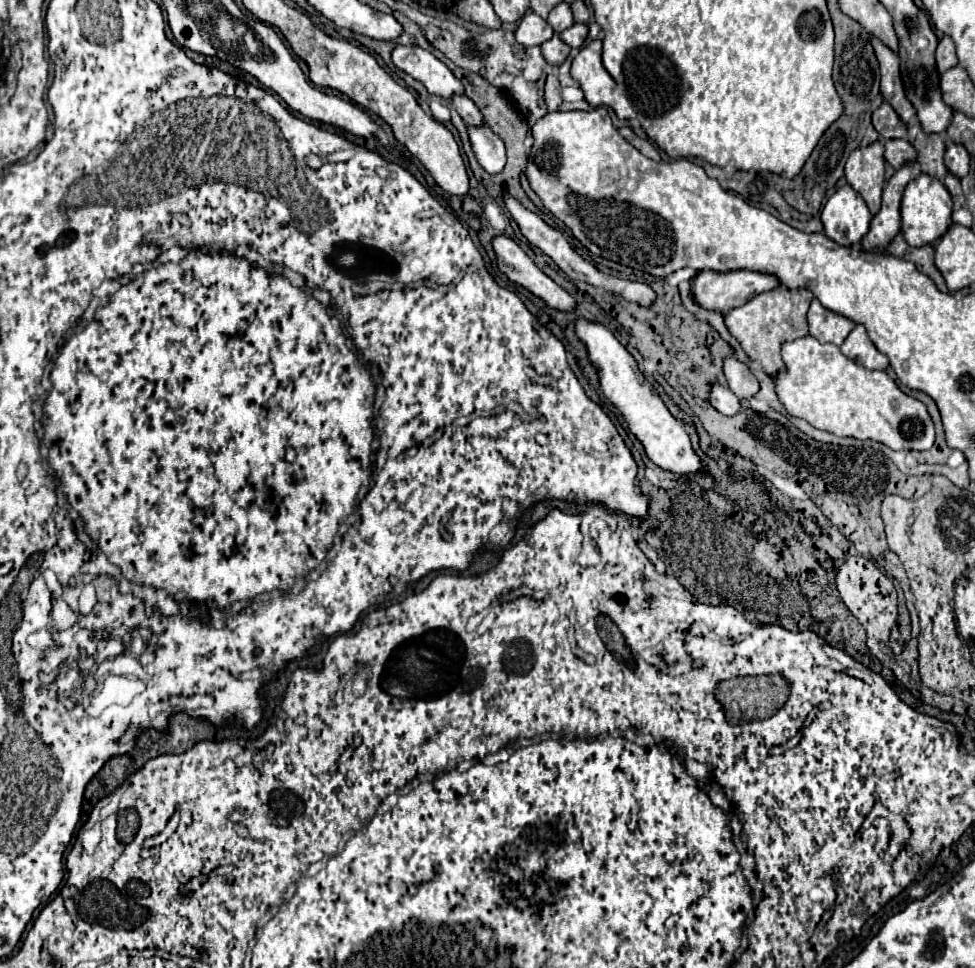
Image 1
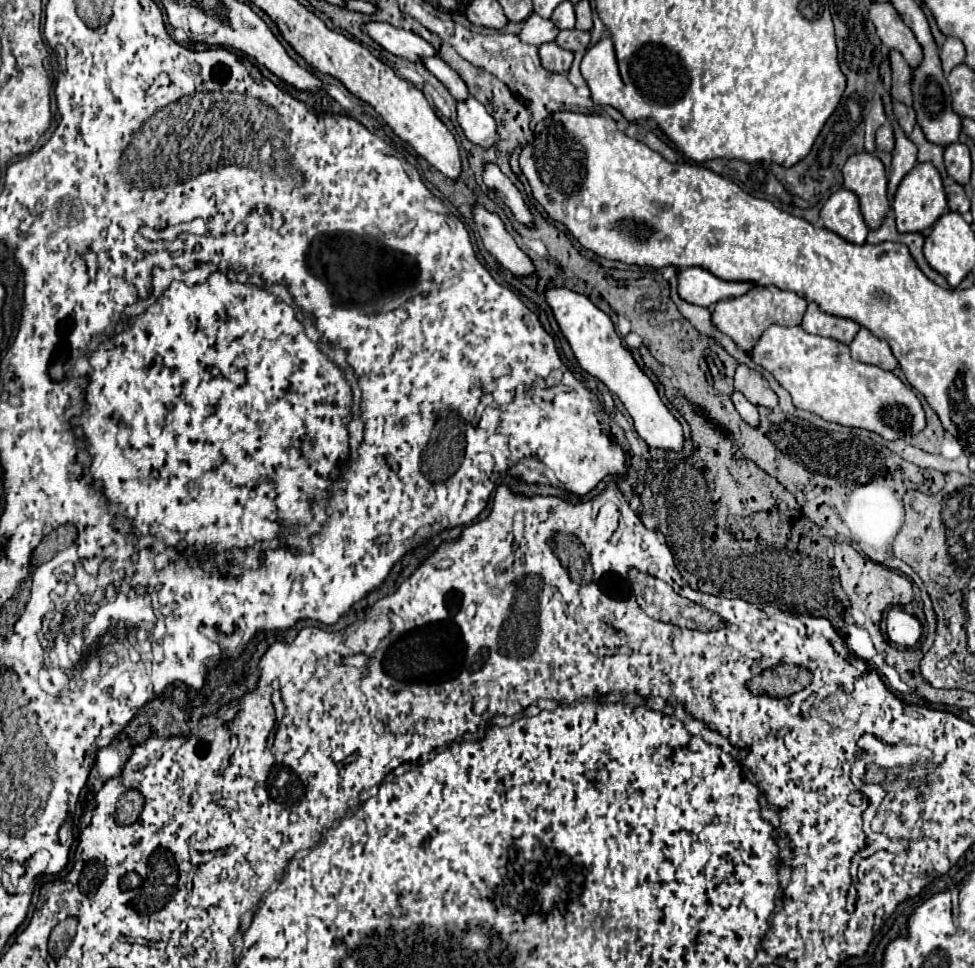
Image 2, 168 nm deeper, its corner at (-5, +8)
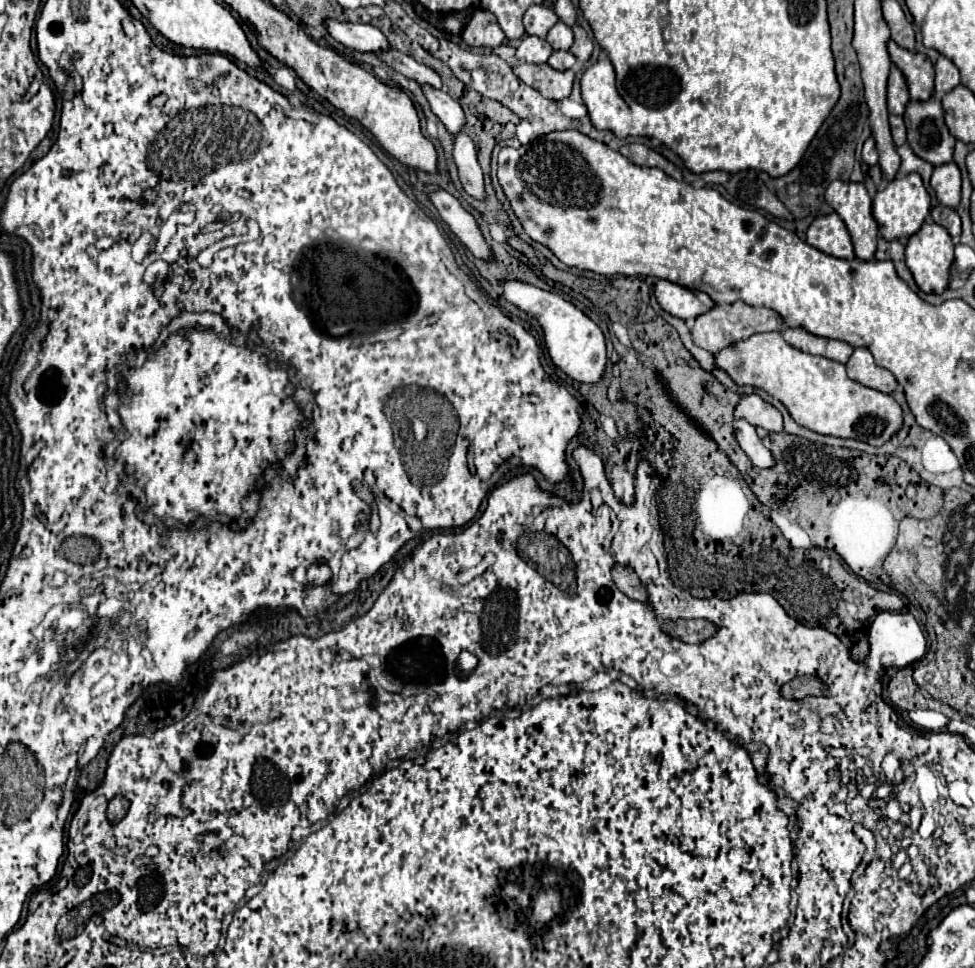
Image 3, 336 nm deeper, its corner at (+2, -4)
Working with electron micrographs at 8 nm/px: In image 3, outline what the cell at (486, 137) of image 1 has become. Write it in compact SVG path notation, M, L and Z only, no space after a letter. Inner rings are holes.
M422 85L422 91L430 103L432 113L446 125L446 129L450 133L458 133L464 127L464 113L458 101L454 101L446 91L430 87L430 85Z

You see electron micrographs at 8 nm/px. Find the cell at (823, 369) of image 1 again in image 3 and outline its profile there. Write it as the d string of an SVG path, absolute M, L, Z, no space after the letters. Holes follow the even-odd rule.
M778 331L754 333L714 355L714 365L730 375L736 385L764 389L784 403L792 419L820 435L858 439L868 445L884 445L902 427L902 409L886 393L848 379L842 363L810 355L790 347Z

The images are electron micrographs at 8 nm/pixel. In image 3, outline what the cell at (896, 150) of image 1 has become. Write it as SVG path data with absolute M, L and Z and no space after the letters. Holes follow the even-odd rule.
M868 137L866 143L864 143L862 161L864 161L866 165L876 165L876 163L878 163L878 151L876 151L876 143L874 143L872 137Z

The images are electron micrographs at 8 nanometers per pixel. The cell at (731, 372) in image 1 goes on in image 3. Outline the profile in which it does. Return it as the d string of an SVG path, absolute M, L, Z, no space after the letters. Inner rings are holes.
M758 395L742 397L734 411L734 417L744 419L754 427L764 427L770 433L784 433L782 413Z

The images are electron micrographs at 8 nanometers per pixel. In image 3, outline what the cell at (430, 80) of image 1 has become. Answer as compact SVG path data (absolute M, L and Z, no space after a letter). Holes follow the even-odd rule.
M324 19L326 31L344 47L356 49L356 51L380 51L388 49L388 41L382 35L380 29L366 23L342 23L336 19Z

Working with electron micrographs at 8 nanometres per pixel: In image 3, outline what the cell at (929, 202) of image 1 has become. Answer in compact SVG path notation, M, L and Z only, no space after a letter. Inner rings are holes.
M910 173L904 177L892 179L882 191L878 191L872 199L872 215L878 223L878 231L886 241L894 241L900 237L914 235L930 213L930 195L922 183L918 173Z

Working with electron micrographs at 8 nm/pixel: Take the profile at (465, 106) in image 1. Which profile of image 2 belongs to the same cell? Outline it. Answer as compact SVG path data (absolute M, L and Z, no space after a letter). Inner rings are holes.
M429 57L429 59L423 59L423 65L449 89L449 93L461 101L461 99L469 99L469 91L467 91L467 85L465 81L441 59L441 57Z

